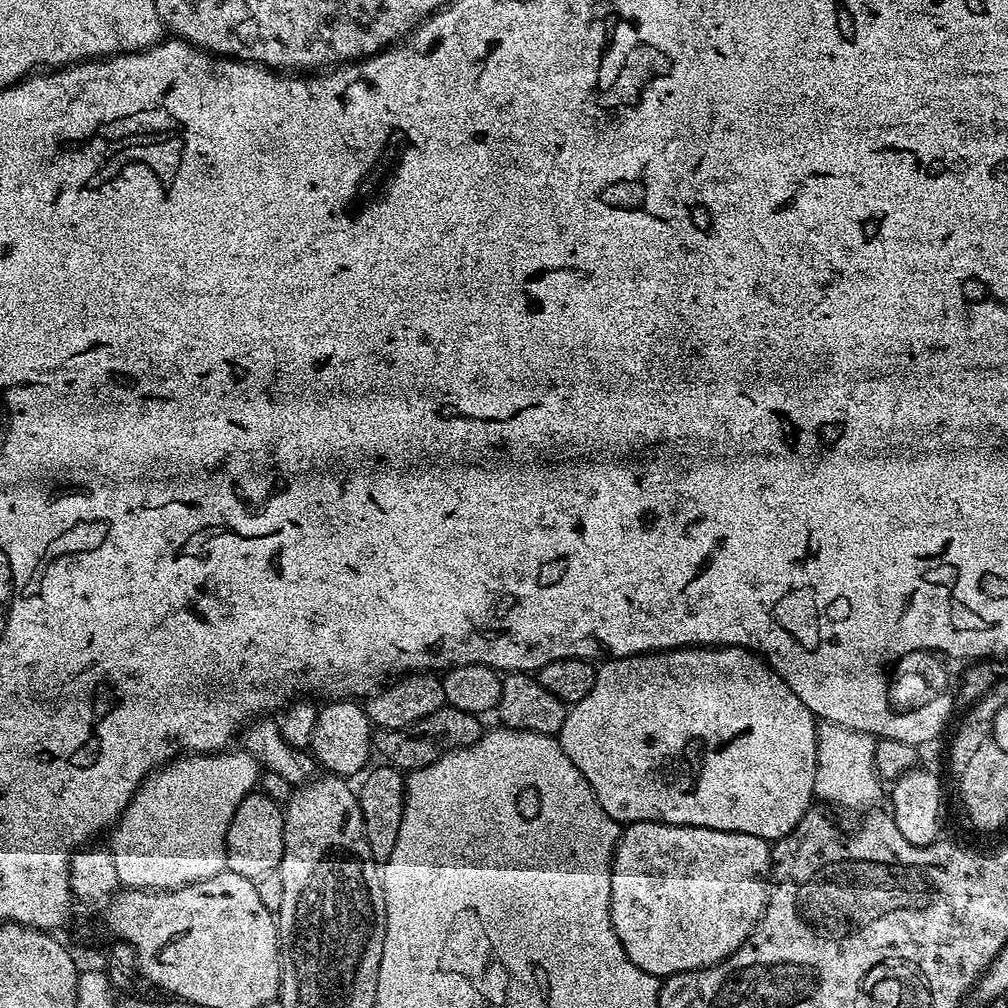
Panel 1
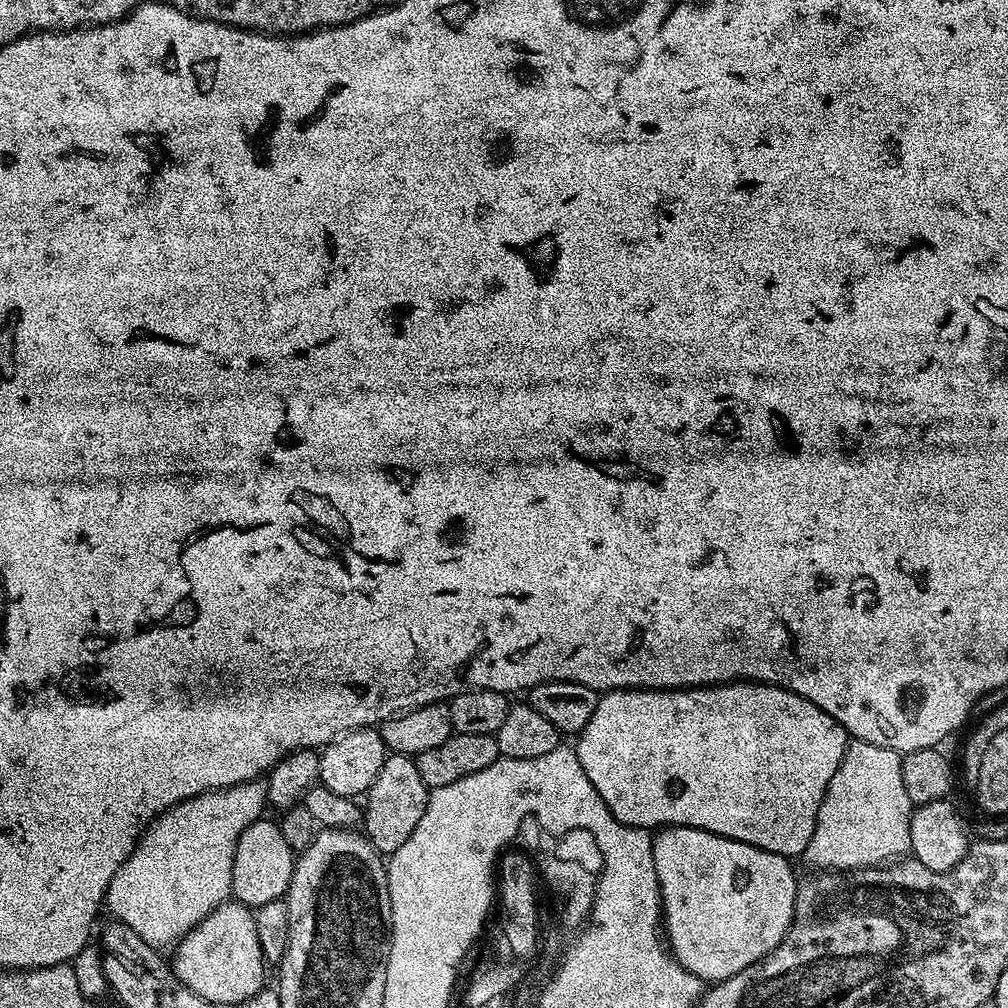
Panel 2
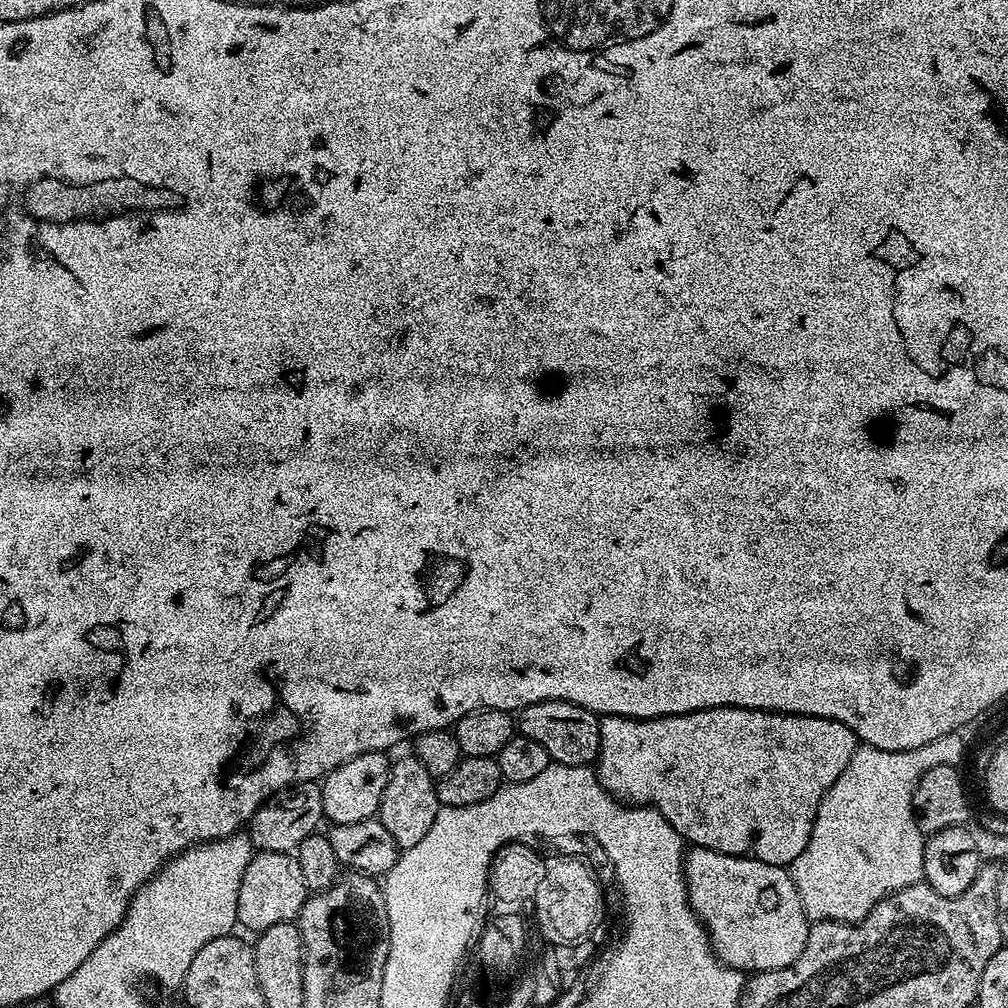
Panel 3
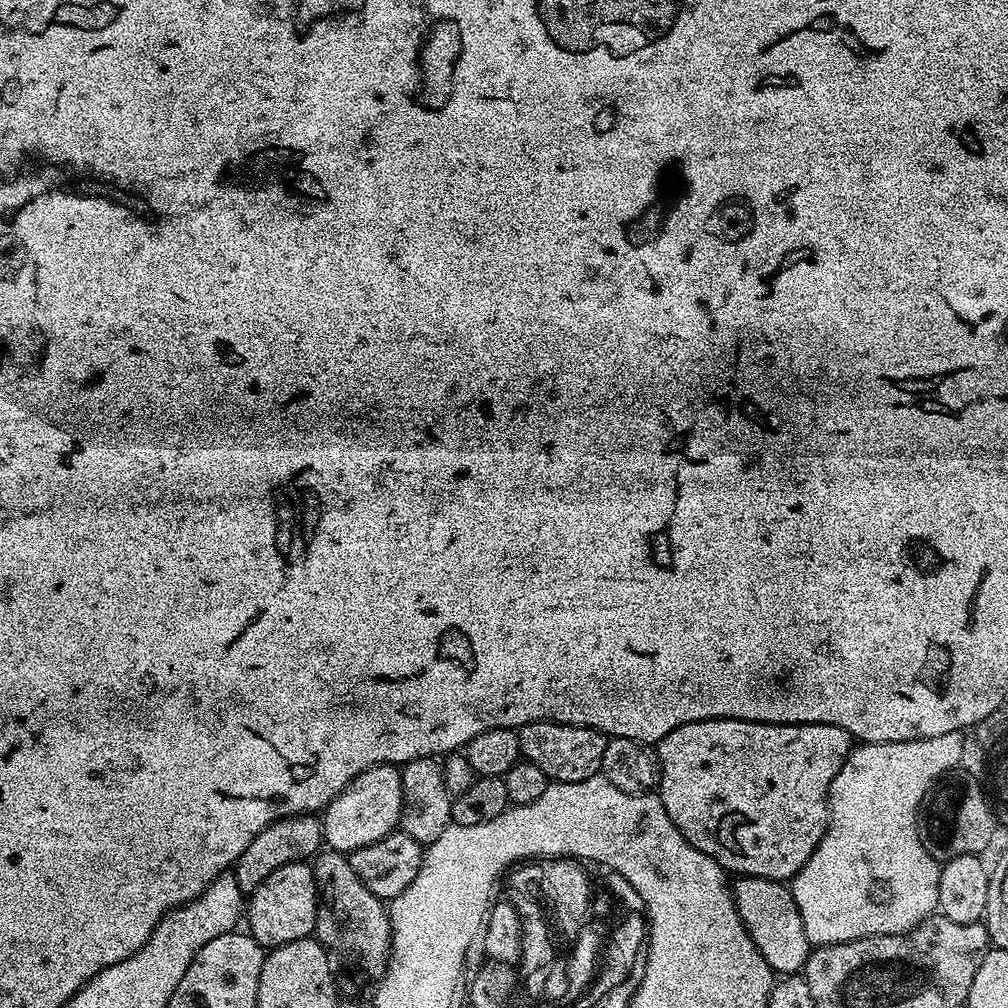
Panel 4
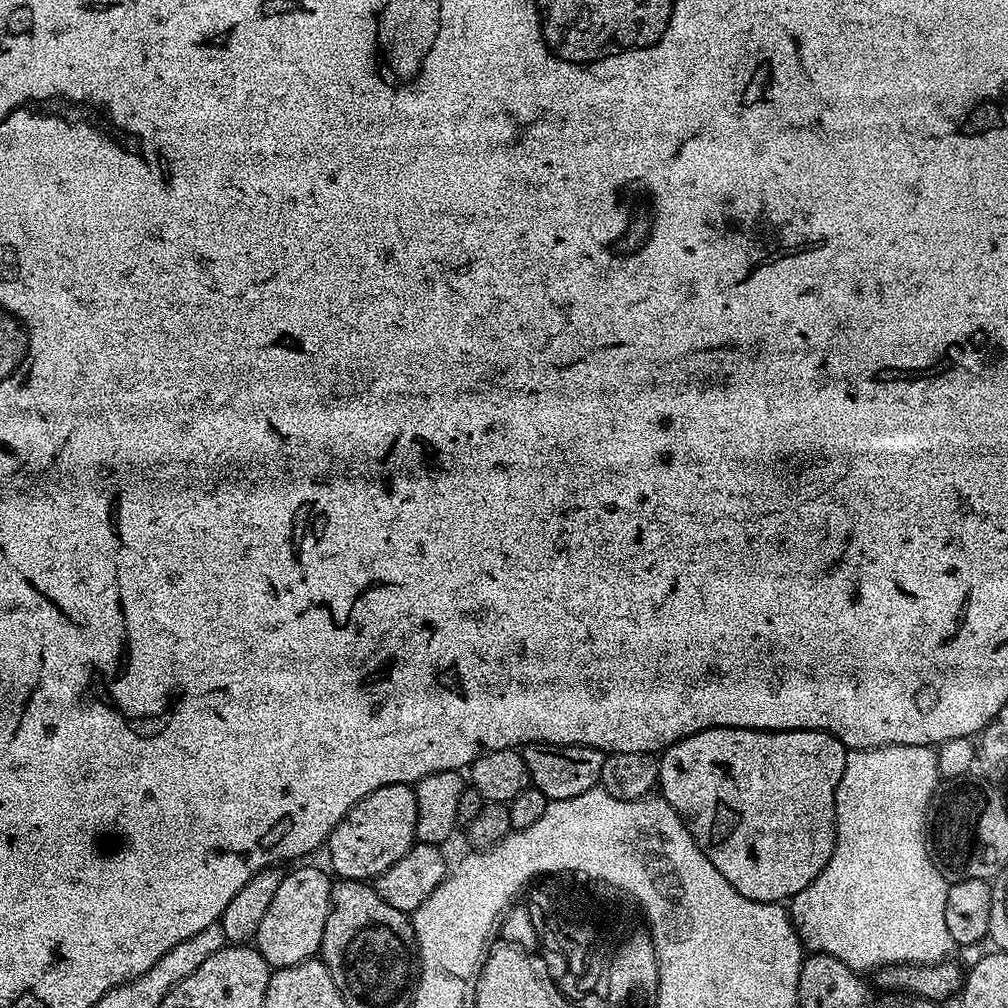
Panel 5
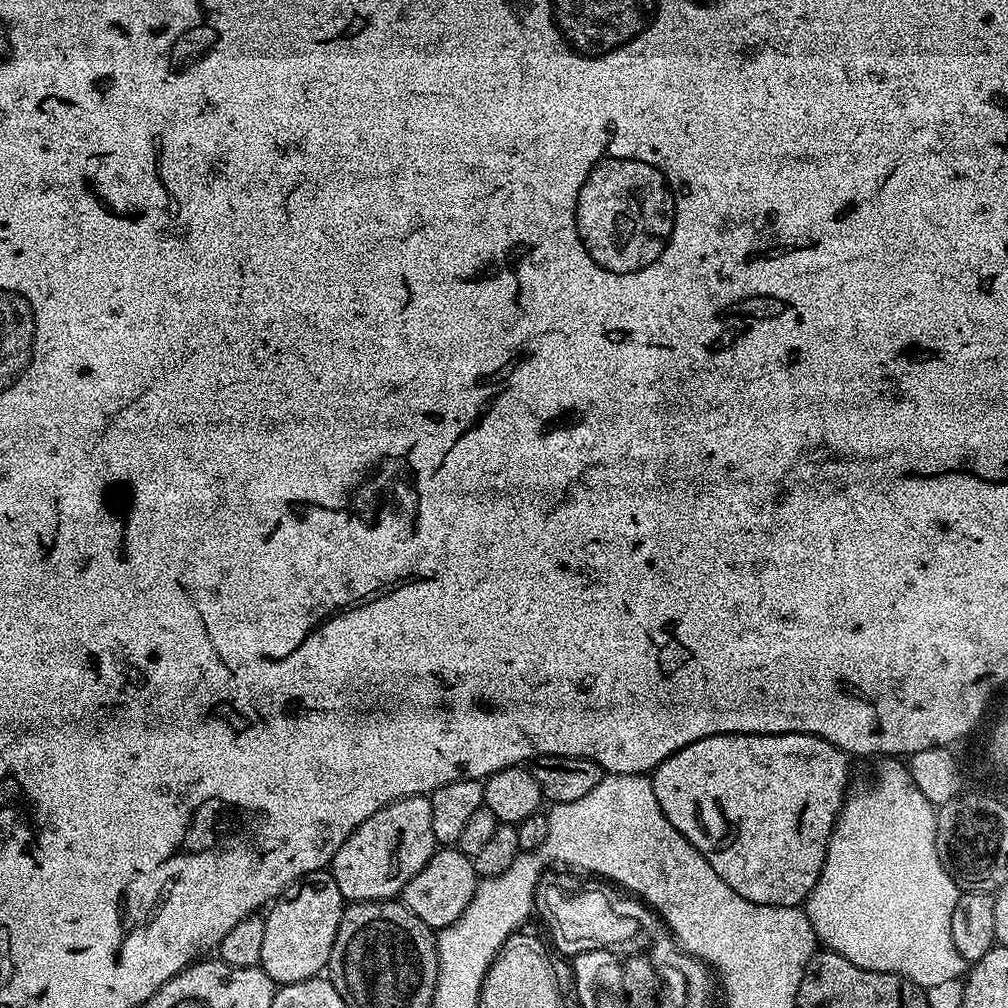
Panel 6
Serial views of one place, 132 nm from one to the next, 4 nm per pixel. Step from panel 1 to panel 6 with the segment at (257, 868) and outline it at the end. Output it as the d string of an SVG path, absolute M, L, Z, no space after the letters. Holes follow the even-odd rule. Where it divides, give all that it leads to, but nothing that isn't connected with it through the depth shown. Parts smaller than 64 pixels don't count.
M331 871L311 872L296 880L272 901L264 916L266 934L262 937L259 967L277 986L319 977L327 969L330 950L342 922L346 901Z

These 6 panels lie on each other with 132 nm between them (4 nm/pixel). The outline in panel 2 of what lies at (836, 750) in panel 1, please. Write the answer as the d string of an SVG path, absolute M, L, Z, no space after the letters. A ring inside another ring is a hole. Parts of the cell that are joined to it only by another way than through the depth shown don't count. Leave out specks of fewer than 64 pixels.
M852 740L849 743L834 778L830 778L830 786L818 810L814 838L810 846L806 846L802 857L803 863L809 864L809 869L853 872L855 868L879 868L903 857L909 851L910 818L914 805L906 794L906 782L902 782L901 759L901 753L886 746L874 746L861 740Z

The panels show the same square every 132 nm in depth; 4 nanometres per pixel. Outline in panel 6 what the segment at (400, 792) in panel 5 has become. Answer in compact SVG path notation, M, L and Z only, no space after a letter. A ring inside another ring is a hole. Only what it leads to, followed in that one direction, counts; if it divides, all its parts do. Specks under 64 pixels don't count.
M427 795L407 796L394 801L390 806L378 810L378 814L370 814L362 826L358 826L346 838L344 845L334 854L330 871L334 882L338 882L338 890L345 901L390 900L399 897L404 891L406 882L418 874L430 862L430 858L438 851L434 838L434 825L430 819L430 799Z

